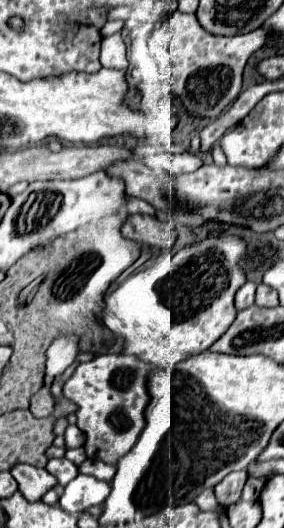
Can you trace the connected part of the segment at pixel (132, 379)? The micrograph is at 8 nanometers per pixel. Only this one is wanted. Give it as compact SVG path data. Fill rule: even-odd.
M100 355L80 363L64 383L64 397L78 407L76 425L86 435L84 451L88 459L116 465L134 447L144 429L144 407L148 405L146 375L150 371L150 365L130 355Z

